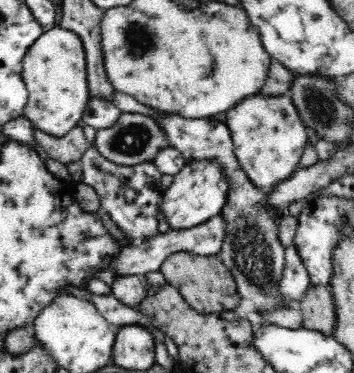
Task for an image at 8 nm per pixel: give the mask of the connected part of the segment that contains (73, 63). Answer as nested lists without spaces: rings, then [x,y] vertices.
[[[54,26],[44,31],[25,53],[22,80],[28,89],[28,102],[22,115],[32,121],[34,128],[62,138],[78,127],[90,99],[82,39],[72,30]]]

